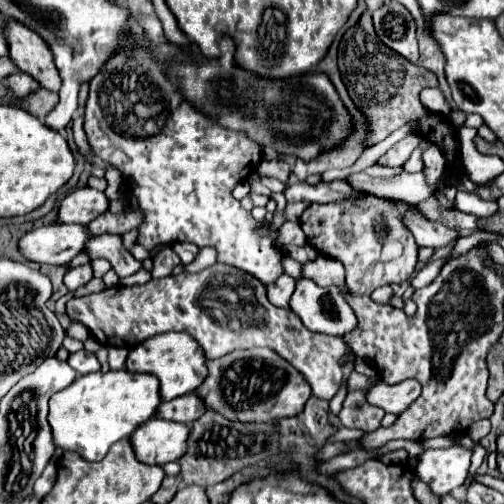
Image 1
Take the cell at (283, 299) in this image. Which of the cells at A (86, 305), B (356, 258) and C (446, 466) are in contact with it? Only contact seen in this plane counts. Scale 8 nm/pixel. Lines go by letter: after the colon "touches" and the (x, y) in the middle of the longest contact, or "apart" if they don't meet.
A: touches (271, 302)
B: apart
C: apart

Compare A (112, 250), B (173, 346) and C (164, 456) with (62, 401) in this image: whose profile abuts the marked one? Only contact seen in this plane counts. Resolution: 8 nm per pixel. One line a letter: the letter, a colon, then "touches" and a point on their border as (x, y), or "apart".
A: apart
B: touches (150, 374)
C: touches (140, 425)

